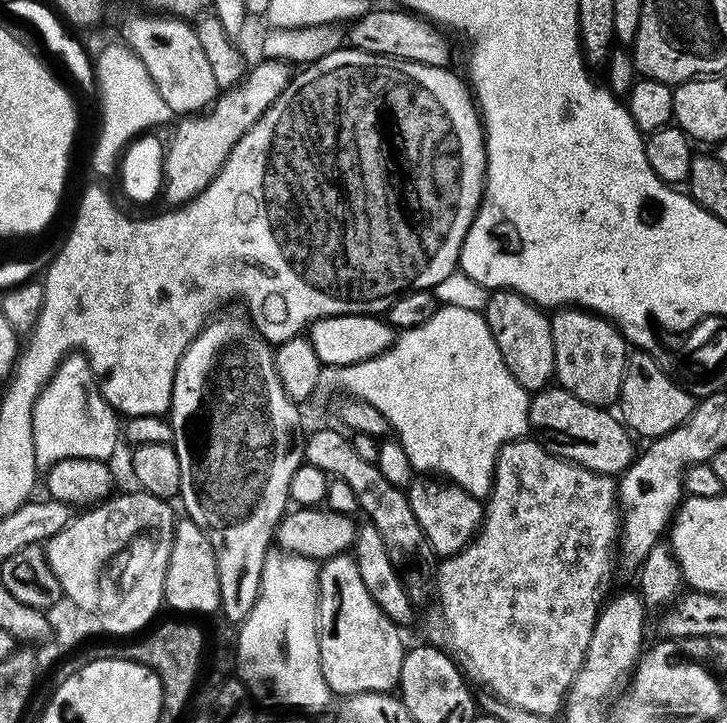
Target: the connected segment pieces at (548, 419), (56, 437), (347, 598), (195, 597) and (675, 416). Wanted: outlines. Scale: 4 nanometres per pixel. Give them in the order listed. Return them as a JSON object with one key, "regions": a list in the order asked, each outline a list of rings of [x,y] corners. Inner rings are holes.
{"regions":[[[[549,386],[543,388],[541,392],[535,393],[529,399],[528,426],[531,435],[543,448],[550,450],[550,454],[573,460],[578,466],[582,466],[586,470],[594,470],[603,476],[616,478],[632,464],[634,459],[634,451],[632,452],[633,437],[630,435],[629,429],[613,413],[613,417],[610,413],[611,411],[608,408],[590,406],[586,402],[574,398],[574,394],[570,394],[564,388]]],[[[69,354],[64,357],[64,361],[58,365],[56,373],[50,378],[48,385],[40,391],[40,396],[36,399],[36,405],[32,411],[32,421],[34,422],[36,462],[40,466],[51,466],[66,458],[107,461],[108,455],[116,448],[116,436],[118,440],[117,413],[113,412],[111,406],[104,401],[88,357],[83,354]]],[[[355,555],[335,556],[320,564],[320,581],[318,582],[318,610],[316,623],[320,637],[318,638],[318,654],[322,678],[326,678],[329,693],[347,698],[363,692],[391,693],[400,683],[402,674],[402,658],[406,651],[406,643],[400,637],[401,629],[386,614],[382,614],[382,606],[370,598],[370,590],[366,590],[366,582],[362,582],[362,574],[358,570]]],[[[187,518],[177,519],[176,529],[172,535],[172,545],[170,546],[170,562],[166,566],[166,578],[164,579],[164,604],[172,607],[176,614],[188,614],[184,612],[216,612],[220,606],[220,591],[218,590],[218,562],[214,558],[214,546],[210,546],[210,538],[206,538],[206,534],[202,534],[202,530],[198,530],[198,526],[194,521]]],[[[629,351],[618,401],[618,416],[637,437],[655,438],[670,434],[670,430],[686,422],[693,407],[694,397],[680,387],[650,353]]]]}

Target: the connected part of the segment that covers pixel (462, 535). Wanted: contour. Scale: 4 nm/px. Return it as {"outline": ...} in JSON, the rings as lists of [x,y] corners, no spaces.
{"outline":[[[432,474],[417,475],[406,491],[414,518],[418,518],[418,526],[422,526],[422,534],[426,534],[437,557],[453,556],[471,545],[472,537],[480,531],[480,524],[484,521],[484,504],[477,497]]]}

